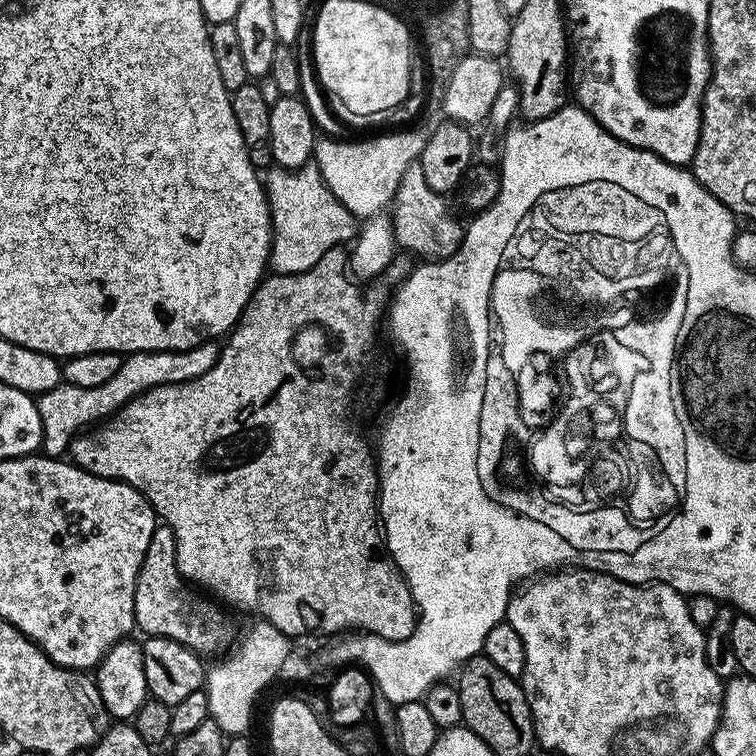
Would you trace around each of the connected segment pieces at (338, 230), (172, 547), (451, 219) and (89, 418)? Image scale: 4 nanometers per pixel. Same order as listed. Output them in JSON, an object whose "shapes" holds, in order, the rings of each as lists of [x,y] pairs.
{"shapes":[[[[309,162],[300,168],[273,167],[271,171],[272,173],[266,176],[266,191],[268,209],[272,215],[270,264],[273,269],[288,270],[294,266],[295,271],[305,272],[315,266],[318,258],[322,258],[322,254],[326,254],[326,250],[347,245],[347,240],[348,243],[355,241],[358,235],[358,217],[350,210],[346,210],[346,206],[342,206],[342,202],[338,202],[338,198],[334,198],[330,186],[326,186],[326,182],[322,178],[318,165]]],[[[157,526],[150,538],[150,546],[146,546],[146,554],[142,558],[142,566],[136,579],[134,590],[136,628],[144,631],[145,637],[170,638],[174,642],[182,642],[182,646],[186,646],[191,652],[208,658],[211,652],[218,652],[227,646],[228,639],[232,636],[232,628],[228,625],[227,618],[220,613],[219,603],[203,595],[195,596],[191,592],[193,589],[186,583],[181,565],[179,568],[176,563],[178,563],[176,535],[167,526]]],[[[418,162],[411,164],[400,179],[396,191],[395,243],[399,247],[401,244],[402,247],[409,248],[412,252],[421,252],[424,255],[421,257],[431,258],[433,261],[445,260],[446,257],[453,256],[464,241],[465,225],[460,224],[459,218],[452,213],[451,206],[444,200],[447,200],[445,193],[430,190],[430,185],[422,174],[422,166]]],[[[216,342],[200,344],[186,352],[130,352],[121,359],[118,374],[102,386],[74,386],[61,382],[54,390],[46,390],[35,397],[38,414],[42,418],[43,455],[60,458],[69,451],[70,445],[82,430],[99,425],[116,415],[135,396],[161,388],[167,384],[185,384],[197,380],[206,370],[216,365],[221,345]]]]}

